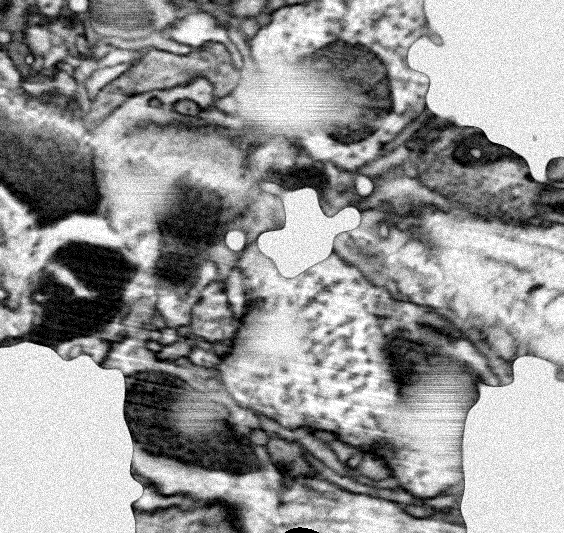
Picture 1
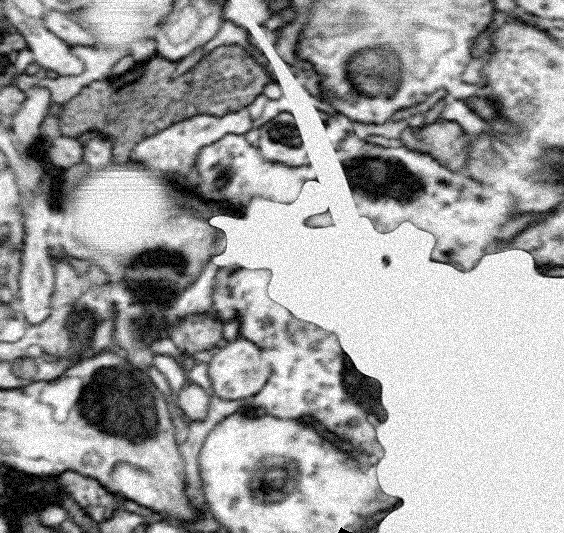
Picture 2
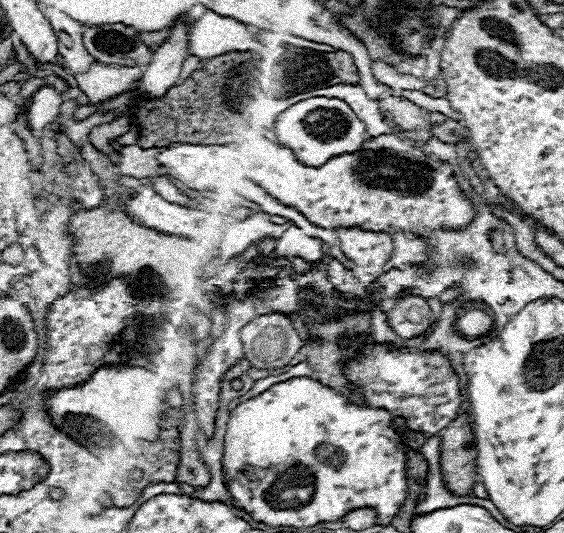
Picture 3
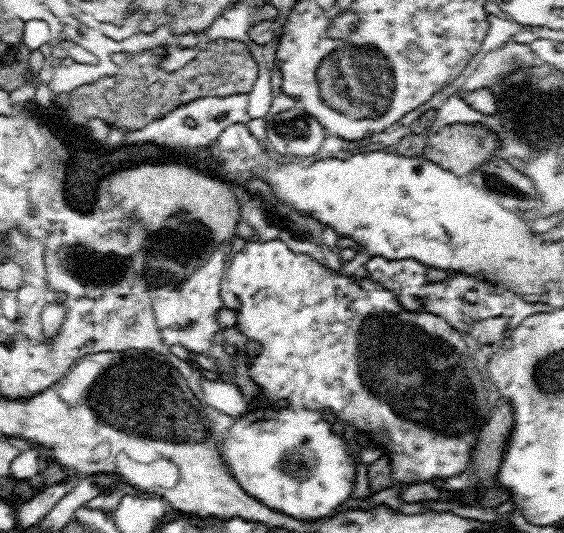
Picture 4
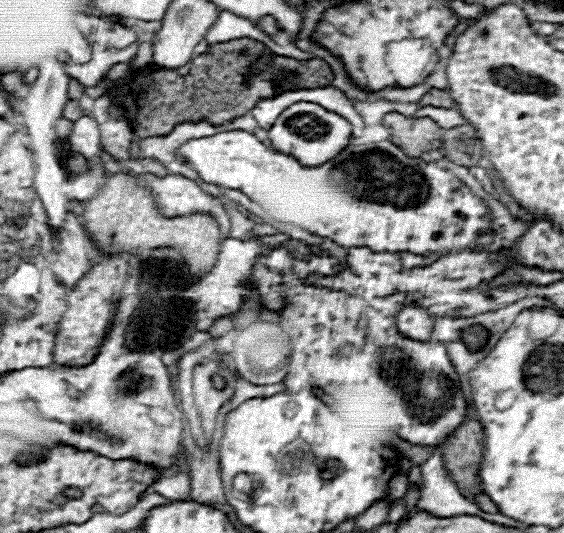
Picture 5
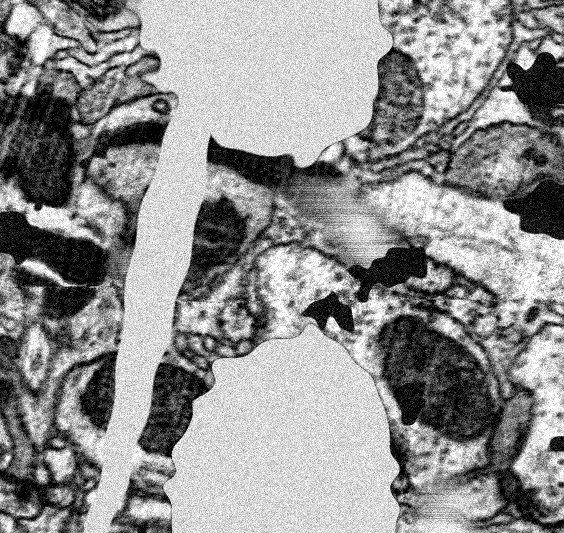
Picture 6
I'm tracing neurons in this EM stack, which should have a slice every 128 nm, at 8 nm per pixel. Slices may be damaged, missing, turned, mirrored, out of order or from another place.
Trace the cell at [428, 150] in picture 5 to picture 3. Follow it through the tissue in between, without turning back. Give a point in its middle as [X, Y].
[402, 117]

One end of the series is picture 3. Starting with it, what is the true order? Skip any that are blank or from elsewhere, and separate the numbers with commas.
3, 5, 2, 4, 6, 1

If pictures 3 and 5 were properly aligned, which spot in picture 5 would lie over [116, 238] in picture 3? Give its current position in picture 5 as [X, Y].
[120, 230]

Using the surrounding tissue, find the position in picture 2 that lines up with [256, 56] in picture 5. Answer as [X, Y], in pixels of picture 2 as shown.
[250, 65]

